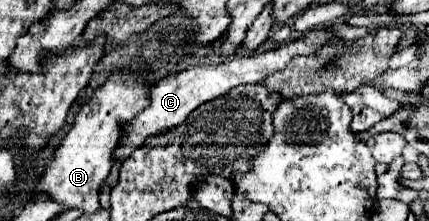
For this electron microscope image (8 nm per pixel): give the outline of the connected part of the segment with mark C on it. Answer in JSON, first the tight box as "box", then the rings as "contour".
{"box":[106,31,332,187],"contour":[[[310,31],[310,33],[306,33],[306,37],[302,37],[298,41],[292,41],[292,43],[286,43],[286,45],[282,45],[278,49],[272,49],[272,51],[254,53],[254,55],[224,61],[224,63],[218,63],[218,65],[196,65],[196,67],[188,67],[184,71],[178,71],[178,73],[172,73],[172,75],[164,77],[158,85],[154,85],[154,89],[150,89],[150,105],[146,109],[142,109],[132,121],[126,121],[122,125],[122,141],[116,147],[116,151],[112,153],[112,157],[116,161],[112,165],[110,177],[106,179],[106,185],[114,187],[118,183],[120,165],[130,157],[130,153],[136,147],[142,147],[148,137],[156,137],[160,133],[166,133],[166,131],[182,125],[186,121],[186,117],[196,107],[200,107],[206,101],[214,101],[214,99],[222,97],[224,93],[228,93],[228,89],[234,89],[234,87],[246,85],[246,83],[264,81],[274,71],[284,69],[292,57],[316,53],[316,49],[320,49],[320,45],[324,45],[324,41],[330,41],[330,39],[332,39],[330,31]]]}

